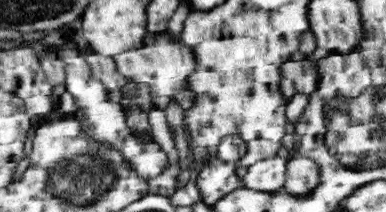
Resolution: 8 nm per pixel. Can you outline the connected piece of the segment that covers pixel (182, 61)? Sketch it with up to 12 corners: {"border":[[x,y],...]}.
{"border":[[170,32],[114,56],[152,96],[189,88],[198,59]]}

